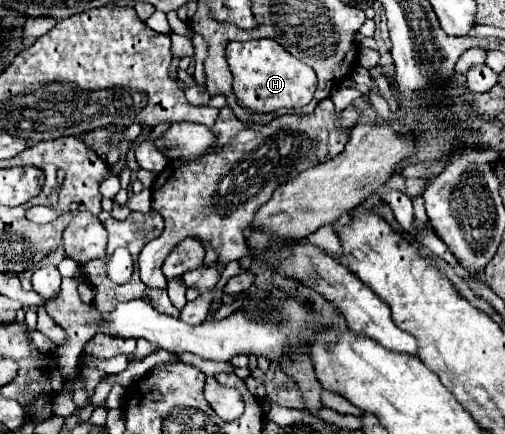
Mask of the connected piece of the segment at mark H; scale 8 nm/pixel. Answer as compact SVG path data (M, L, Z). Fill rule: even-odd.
M259 39L247 43L229 43L227 45L227 63L233 73L233 91L243 107L251 111L269 113L281 107L305 107L315 93L317 77L303 61L287 53L273 39Z

